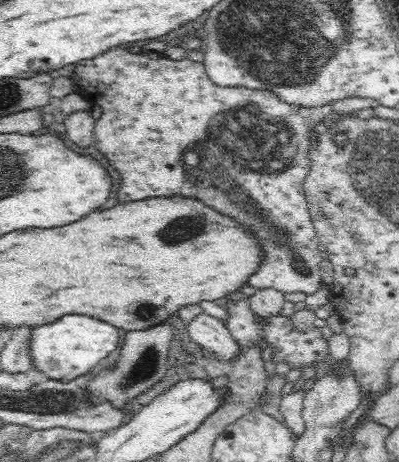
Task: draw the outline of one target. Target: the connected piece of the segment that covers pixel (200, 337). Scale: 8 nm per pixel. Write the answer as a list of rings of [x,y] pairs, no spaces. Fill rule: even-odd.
[[[191,310],[188,313],[187,334],[191,336],[193,342],[201,344],[206,350],[209,350],[214,357],[223,363],[232,364],[235,360],[241,356],[233,337],[229,335],[229,332],[225,329],[225,326],[209,316],[209,314],[203,312],[196,312]]]

